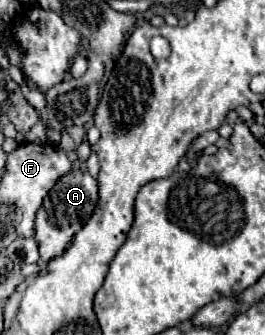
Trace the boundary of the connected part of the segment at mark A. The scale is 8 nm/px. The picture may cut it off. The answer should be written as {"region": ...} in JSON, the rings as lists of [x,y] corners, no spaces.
{"region":[[[74,170],[62,176],[54,184],[54,188],[48,194],[48,200],[52,202],[54,208],[54,224],[44,222],[44,206],[42,206],[36,216],[36,236],[34,236],[40,248],[40,260],[44,262],[50,262],[54,256],[60,256],[68,248],[70,240],[74,238],[74,232],[78,232],[78,228],[82,228],[82,224],[88,220],[90,212],[94,212],[98,202],[98,182],[88,172]]]}

